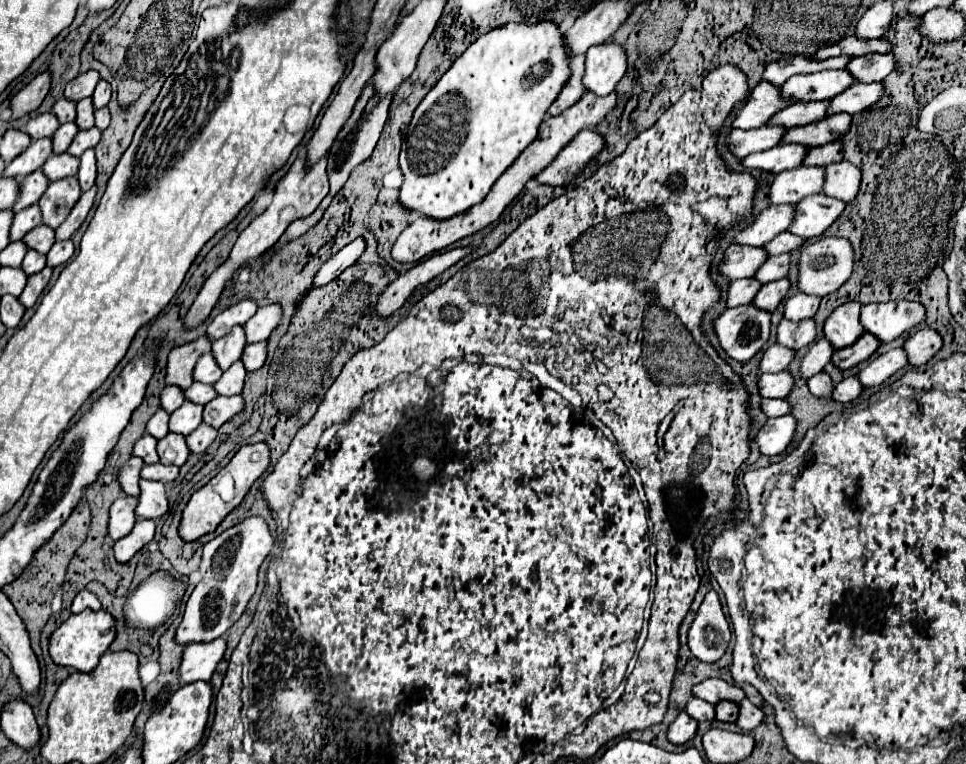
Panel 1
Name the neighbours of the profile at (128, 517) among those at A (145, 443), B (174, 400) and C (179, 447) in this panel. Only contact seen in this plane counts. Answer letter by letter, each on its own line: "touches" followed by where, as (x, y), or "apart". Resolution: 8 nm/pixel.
A: apart
B: apart
C: apart

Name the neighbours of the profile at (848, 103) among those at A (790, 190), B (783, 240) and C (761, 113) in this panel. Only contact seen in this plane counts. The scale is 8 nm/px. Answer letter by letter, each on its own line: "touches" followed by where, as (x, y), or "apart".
A: apart
B: apart
C: apart

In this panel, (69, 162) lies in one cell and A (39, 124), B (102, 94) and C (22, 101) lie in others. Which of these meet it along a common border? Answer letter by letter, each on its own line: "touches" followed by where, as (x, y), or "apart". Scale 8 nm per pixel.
A: apart
B: apart
C: apart

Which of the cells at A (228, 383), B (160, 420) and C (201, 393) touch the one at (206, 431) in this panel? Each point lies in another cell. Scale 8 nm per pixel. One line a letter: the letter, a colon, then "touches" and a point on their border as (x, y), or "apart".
A: apart
B: apart
C: apart

